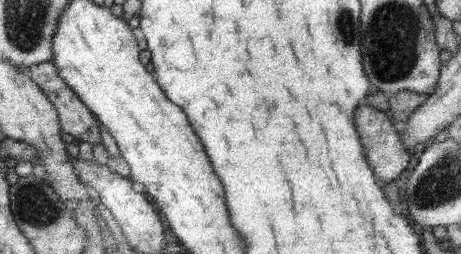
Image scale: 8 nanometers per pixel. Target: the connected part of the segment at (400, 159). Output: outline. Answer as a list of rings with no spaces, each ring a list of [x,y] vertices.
[[[359,104],[355,107],[354,120],[355,128],[359,128],[358,140],[362,144],[362,152],[366,156],[366,164],[370,166],[371,173],[383,183],[394,182],[395,178],[401,174],[401,170],[405,170],[409,156],[407,156],[405,148],[401,146],[401,140],[395,134],[393,126],[385,118],[383,111],[369,105]]]

